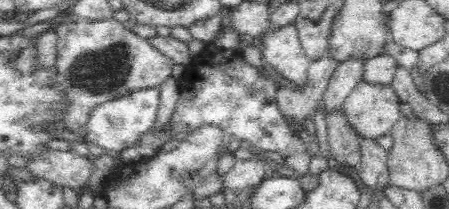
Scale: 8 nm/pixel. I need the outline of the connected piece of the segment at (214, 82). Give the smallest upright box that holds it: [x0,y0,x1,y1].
[121,28,311,178]

